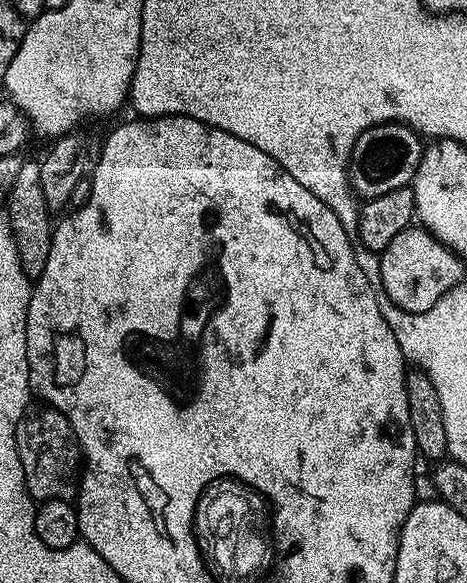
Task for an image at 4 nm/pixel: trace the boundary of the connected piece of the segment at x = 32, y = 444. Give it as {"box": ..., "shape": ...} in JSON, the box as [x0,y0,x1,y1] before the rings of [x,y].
{"box":[16,405,82,500],"shape":[[[51,405],[33,406],[24,412],[16,430],[16,452],[20,454],[24,480],[33,500],[75,500],[82,478],[82,452],[70,421]]]}

